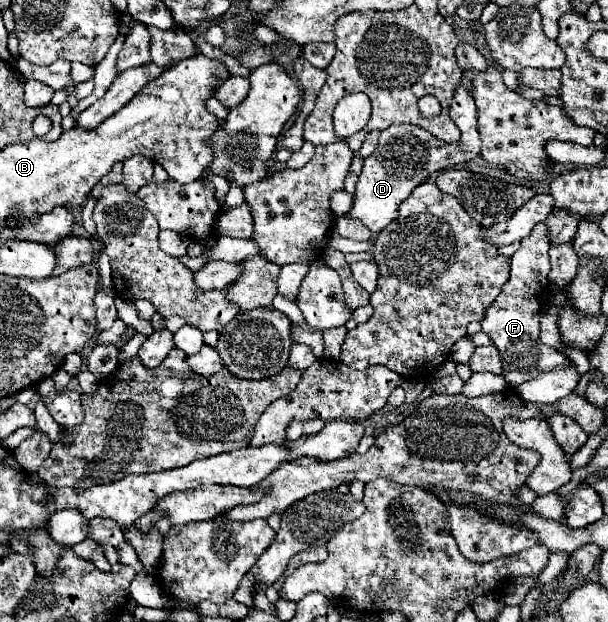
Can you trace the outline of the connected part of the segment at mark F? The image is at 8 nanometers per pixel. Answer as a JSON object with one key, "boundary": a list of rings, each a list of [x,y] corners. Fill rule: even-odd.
{"boundary":[[[545,222],[537,224],[533,232],[521,240],[519,250],[511,256],[511,278],[503,286],[503,292],[497,296],[493,306],[485,312],[483,330],[489,334],[493,344],[501,354],[503,376],[509,386],[519,386],[533,378],[533,368],[537,372],[547,372],[555,366],[573,366],[573,362],[559,350],[545,346],[539,340],[539,314],[543,306],[543,298],[547,294],[547,274],[549,274],[549,228]]]}

